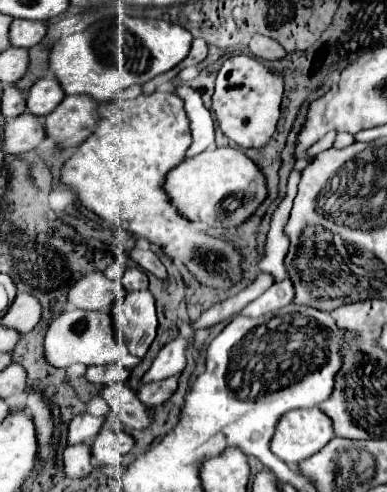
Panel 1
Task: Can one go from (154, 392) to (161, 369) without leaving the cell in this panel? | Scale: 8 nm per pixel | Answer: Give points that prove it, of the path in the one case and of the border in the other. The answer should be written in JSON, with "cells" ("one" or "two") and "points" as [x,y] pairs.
{"cells":"two","points":[[141,384],[146,385],[157,381],[164,381],[165,379],[169,379],[169,377],[174,377],[180,374]]}

